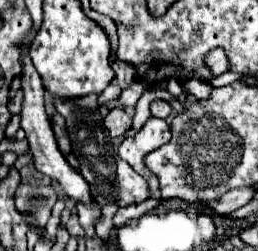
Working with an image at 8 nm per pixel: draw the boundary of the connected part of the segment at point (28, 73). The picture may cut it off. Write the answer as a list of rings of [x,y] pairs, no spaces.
[[[29,56],[25,58],[25,68],[23,68],[23,88],[25,88],[25,98],[23,98],[23,110],[21,110],[21,128],[25,130],[27,134],[27,140],[29,140],[29,148],[31,148],[31,154],[35,158],[35,166],[39,172],[47,174],[51,180],[57,180],[59,186],[63,186],[65,194],[69,198],[73,198],[75,202],[81,202],[83,206],[93,206],[95,200],[91,196],[91,188],[87,184],[87,180],[81,176],[79,170],[75,170],[65,158],[63,154],[59,152],[57,148],[57,142],[55,142],[55,134],[51,130],[51,122],[49,122],[49,116],[45,114],[45,108],[43,108],[43,82],[35,70],[35,66],[31,64]]]

